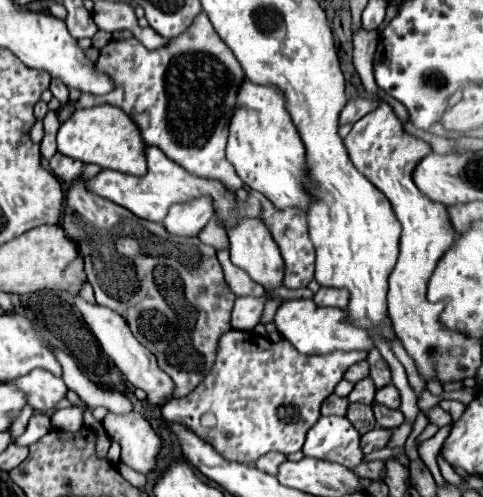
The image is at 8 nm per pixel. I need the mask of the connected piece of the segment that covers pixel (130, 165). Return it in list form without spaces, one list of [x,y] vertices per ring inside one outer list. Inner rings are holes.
[[[110,104],[74,110],[70,120],[58,130],[58,152],[82,160],[84,164],[98,164],[100,168],[120,170],[134,176],[146,174],[146,142],[138,126],[124,110]]]

